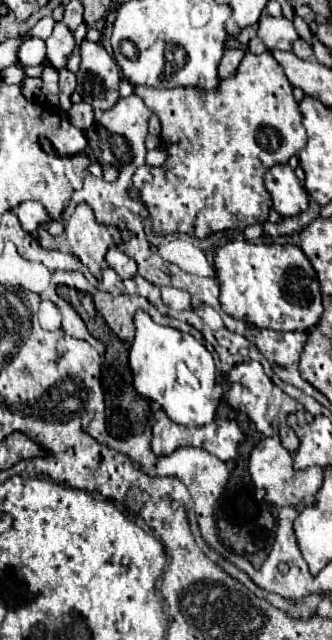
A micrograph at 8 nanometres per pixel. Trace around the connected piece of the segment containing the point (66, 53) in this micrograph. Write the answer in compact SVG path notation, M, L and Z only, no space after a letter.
M56 22L52 36L46 40L46 50L48 50L48 60L52 62L54 68L64 68L68 58L74 52L74 34L64 26L64 22Z

